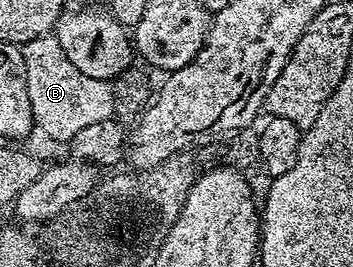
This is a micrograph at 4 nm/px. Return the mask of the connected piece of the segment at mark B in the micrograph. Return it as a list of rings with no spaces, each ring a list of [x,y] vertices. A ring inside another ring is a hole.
[[[57,34],[36,37],[21,44],[21,49],[26,62],[28,101],[39,132],[42,130],[48,138],[65,144],[87,125],[97,125],[99,121],[115,118],[111,84],[107,80],[80,73],[80,69],[68,61],[64,49],[60,49]]]

